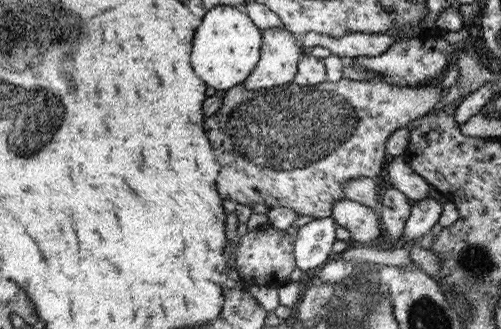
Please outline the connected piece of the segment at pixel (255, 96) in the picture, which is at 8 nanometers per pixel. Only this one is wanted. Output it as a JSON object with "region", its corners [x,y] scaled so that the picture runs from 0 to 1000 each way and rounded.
{"region":[[[687,237],[669,249],[651,243],[631,258],[601,261],[593,252],[573,252],[559,264],[519,274],[499,274],[497,267],[489,267],[485,255],[461,264],[457,274],[451,274],[447,295],[441,301],[441,331],[421,353],[423,362],[411,359],[411,386],[415,386],[413,398],[419,404],[419,416],[423,410],[431,416],[427,429],[419,422],[423,459],[435,477],[433,486],[439,492],[443,511],[439,514],[439,526],[435,526],[435,544],[431,544],[435,587],[443,605],[455,605],[455,611],[469,611],[471,617],[499,629],[509,617],[525,617],[529,626],[543,632],[579,629],[579,635],[591,638],[593,653],[619,653],[625,666],[661,660],[665,617],[691,602],[681,571],[683,556],[723,538],[750,541],[758,532],[762,498],[768,495],[774,477],[768,441],[776,429],[776,416],[790,395],[816,380],[820,368],[854,347],[890,280],[880,261],[880,246],[874,240],[826,264],[772,255],[766,246],[733,249],[731,243],[697,243]]]}

